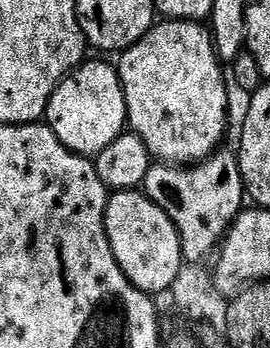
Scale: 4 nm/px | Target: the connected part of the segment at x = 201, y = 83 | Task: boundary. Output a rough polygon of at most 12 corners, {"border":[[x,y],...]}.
{"border":[[159,20],[117,58],[155,162],[219,152],[230,117],[205,24]]}

